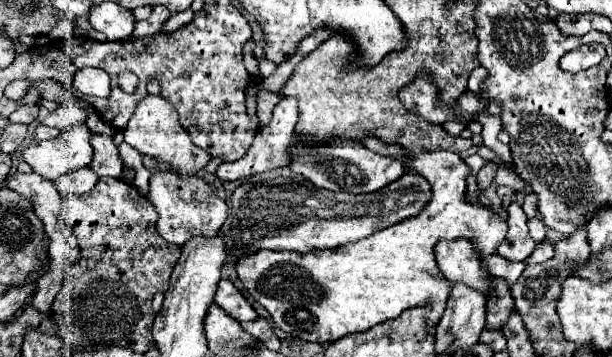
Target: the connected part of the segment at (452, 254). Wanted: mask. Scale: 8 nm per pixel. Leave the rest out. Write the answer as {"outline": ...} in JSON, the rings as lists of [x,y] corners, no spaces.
{"outline":[[[466,238],[440,240],[438,246],[434,246],[434,256],[438,268],[448,280],[462,282],[482,292],[490,290],[490,274],[482,270],[480,260]]]}

